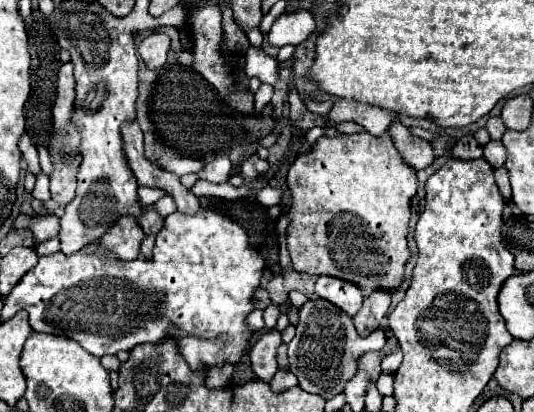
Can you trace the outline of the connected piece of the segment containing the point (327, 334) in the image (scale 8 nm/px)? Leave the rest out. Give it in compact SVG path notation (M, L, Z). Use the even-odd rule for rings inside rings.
M310 297L298 311L296 335L288 343L290 371L298 377L300 387L304 391L322 395L322 379L338 377L338 371L348 371L348 375L354 375L358 355L368 353L372 349L382 349L384 343L386 343L386 333L382 329L372 331L364 339L356 333L352 319L342 309L328 303L326 299Z

